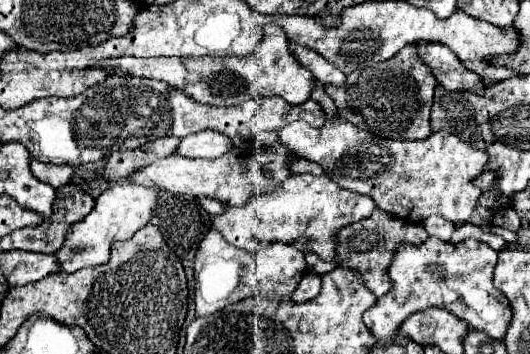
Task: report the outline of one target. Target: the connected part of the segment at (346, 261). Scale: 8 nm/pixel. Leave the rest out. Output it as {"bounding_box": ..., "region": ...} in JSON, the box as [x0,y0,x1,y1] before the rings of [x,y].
{"bounding_box":[338,215,428,295],"region":[[[372,215],[360,223],[352,223],[346,225],[338,231],[338,263],[342,267],[354,269],[356,273],[362,273],[362,279],[366,281],[366,287],[376,295],[384,295],[390,289],[390,279],[386,275],[386,269],[392,261],[392,253],[398,247],[398,243],[402,241],[410,241],[410,243],[422,243],[428,239],[428,233],[424,229],[422,223],[410,223],[410,221],[402,221],[400,217],[394,215]]]}

